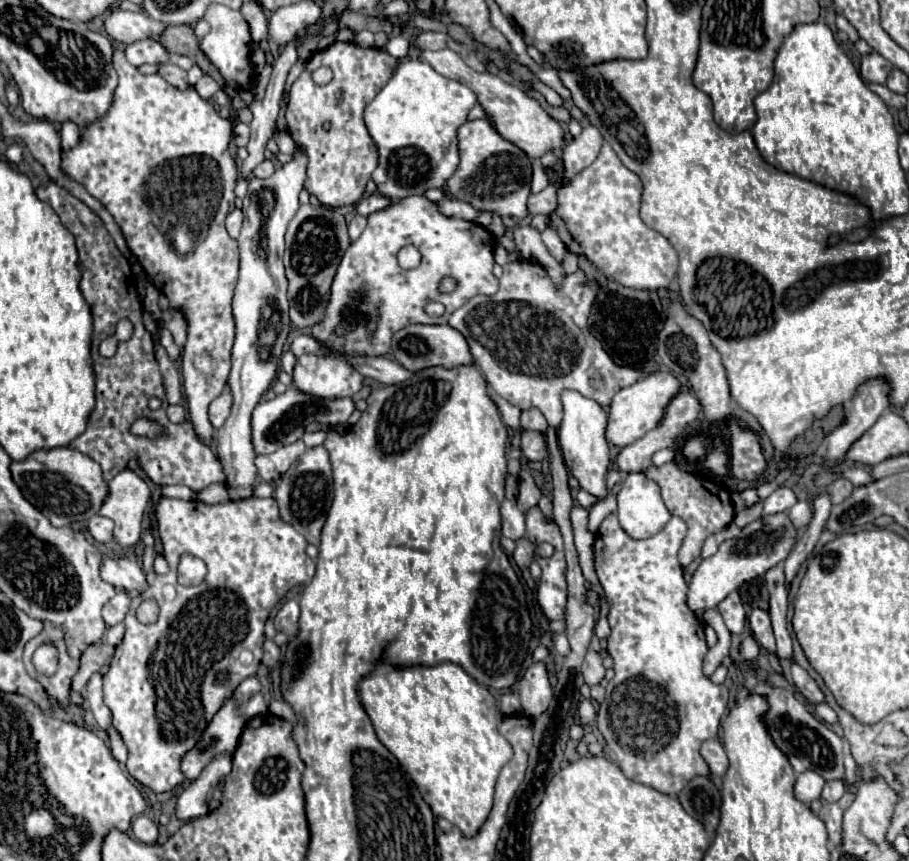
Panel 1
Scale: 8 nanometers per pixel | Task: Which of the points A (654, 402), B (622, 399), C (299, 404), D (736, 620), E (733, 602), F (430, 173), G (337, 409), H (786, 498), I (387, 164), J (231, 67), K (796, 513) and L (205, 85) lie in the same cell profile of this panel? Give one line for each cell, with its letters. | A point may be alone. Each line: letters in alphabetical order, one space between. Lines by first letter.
A B
C G
D E
F I
H
J
K
L

